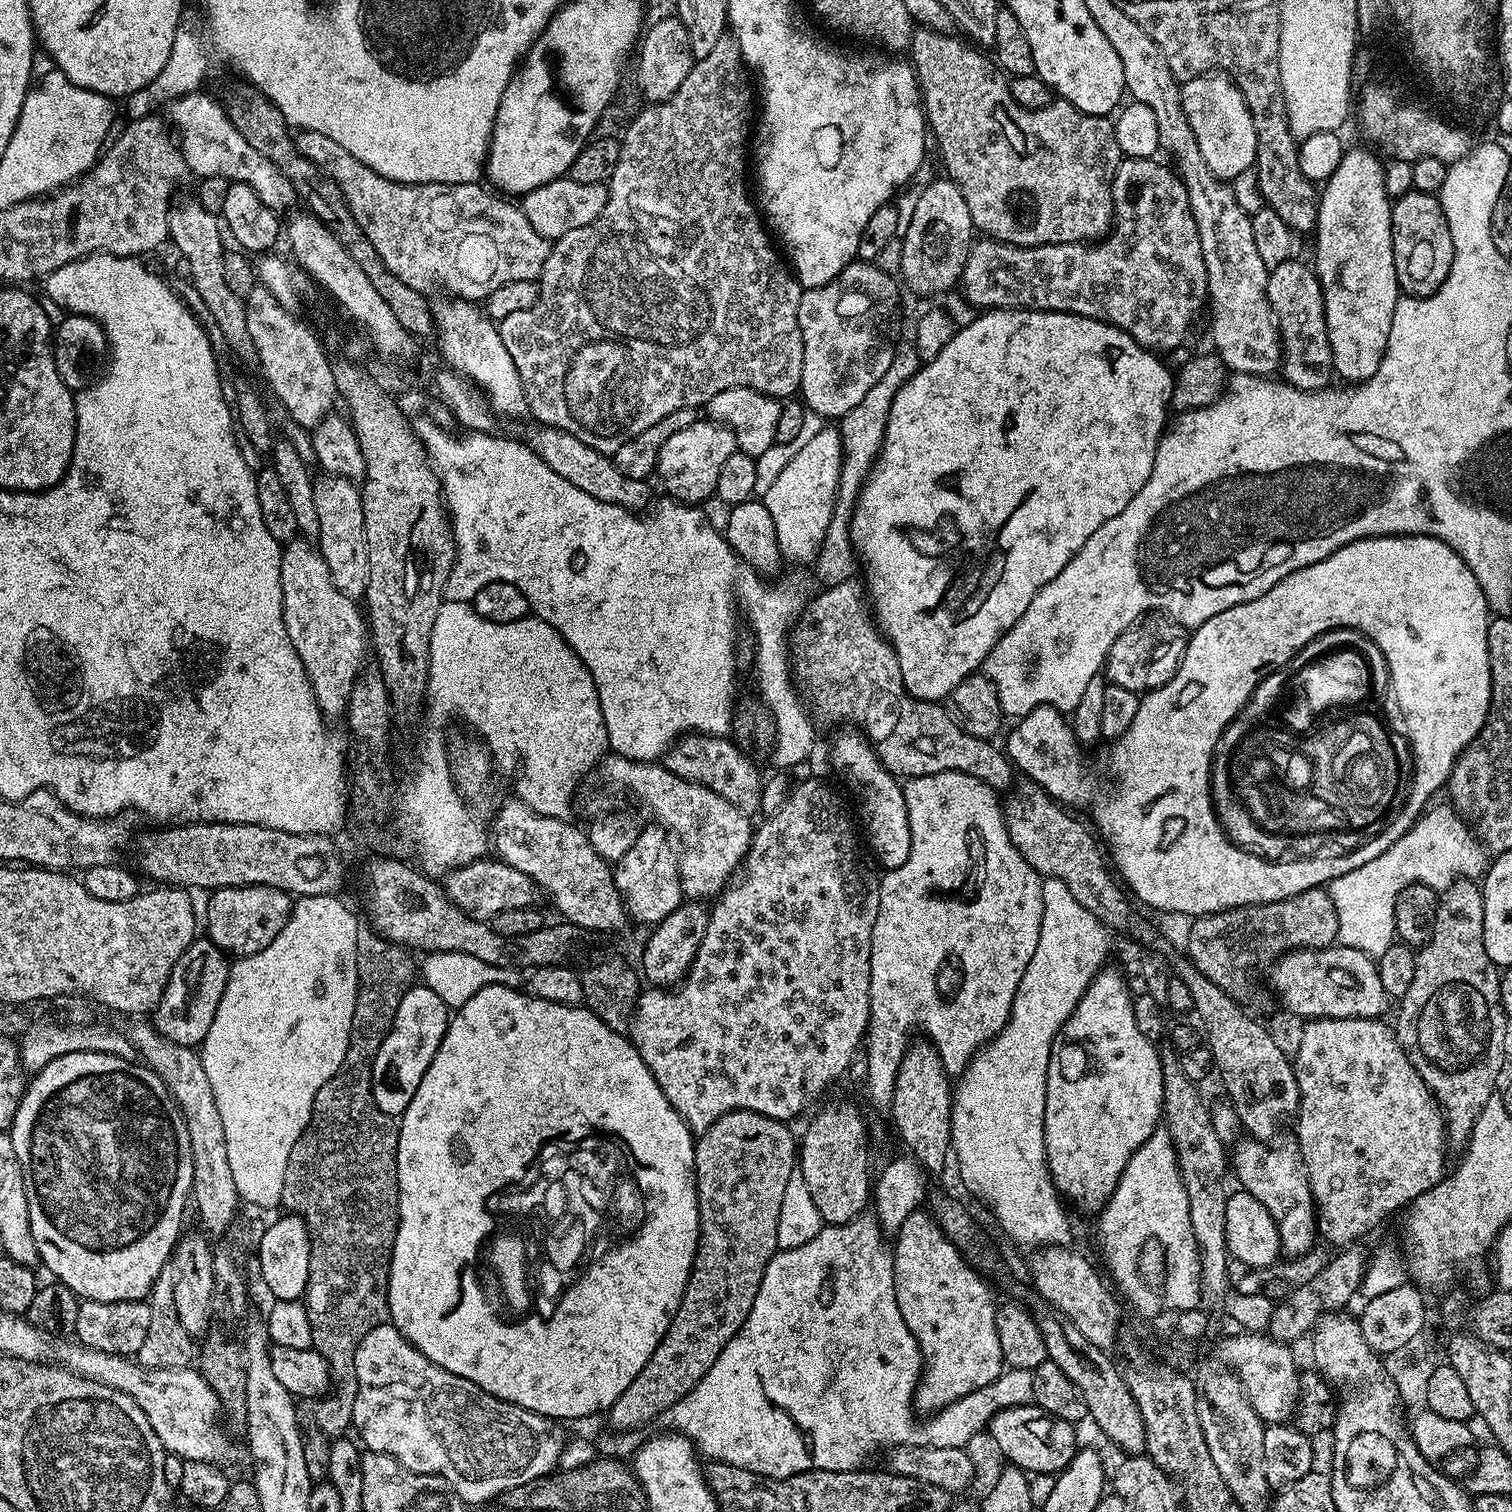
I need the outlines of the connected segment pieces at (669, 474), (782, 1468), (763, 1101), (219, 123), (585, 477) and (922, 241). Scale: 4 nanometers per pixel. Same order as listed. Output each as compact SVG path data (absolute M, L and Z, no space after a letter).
M698 418L686 430L678 430L667 440L658 454L655 475L660 476L671 499L689 506L700 506L707 496L711 497L718 486L718 473L726 458L737 452L734 434L724 424L707 418Z
M861 1214L848 1224L825 1226L817 1236L812 1236L797 1248L786 1248L777 1251L766 1266L766 1274L762 1274L762 1286L758 1286L758 1298L754 1298L754 1306L750 1306L750 1314L744 1326L726 1342L722 1354L718 1354L718 1362L710 1366L710 1370L666 1413L671 1427L681 1436L696 1445L701 1457L721 1464L742 1466L742 1470L757 1472L770 1478L790 1478L794 1474L816 1470L831 1472L850 1472L861 1467L868 1452L875 1448L891 1450L903 1444L916 1444L920 1432L916 1429L917 1413L914 1411L916 1399L916 1383L920 1381L922 1357L920 1343L916 1336L910 1334L910 1326L906 1326L906 1318L902 1318L902 1310L898 1310L898 1298L894 1294L894 1266L892 1265L893 1249L886 1241L886 1233L880 1228L875 1215Z
M813 778L813 779L811 779L811 780L802 780L802 781L799 781L799 783L797 783L797 784L796 784L796 785L795 785L795 787L793 787L793 788L792 788L792 789L791 789L791 791L789 791L789 793L788 793L788 796L787 796L787 797L786 797L786 798L785 798L785 799L784 799L784 805L782 805L782 807L781 807L781 808L779 808L779 809L778 809L778 811L776 811L776 812L775 812L775 814L772 814L772 815L769 815L769 816L768 816L768 817L767 817L767 819L765 819L765 820L768 820L768 821L766 821L766 822L765 822L765 824L764 824L764 825L762 825L762 826L761 826L761 828L760 828L760 825L759 825L759 827L757 827L757 828L756 828L756 829L755 829L755 831L753 831L753 834L752 834L752 846L751 846L751 848L749 848L749 850L748 850L748 855L747 855L747 856L745 856L745 857L744 857L744 862L743 862L743 865L742 865L742 875L741 875L741 876L740 876L740 877L739 877L739 880L740 880L740 879L741 879L741 880L740 880L740 884L736 884L736 883L733 883L733 884L732 884L732 885L731 885L731 886L728 886L728 887L725 887L725 889L724 889L724 891L723 891L723 892L722 892L722 893L721 893L721 894L720 894L720 896L719 896L719 898L718 898L718 899L717 899L717 900L716 900L716 901L715 901L715 903L713 903L713 904L712 904L712 905L711 905L711 908L710 908L710 919L709 919L709 922L708 922L708 925L707 925L707 926L706 926L706 934L705 934L705 935L704 935L704 937L703 937L703 938L702 938L702 942L701 942L701 943L700 943L700 949L699 949L699 950L698 950L698 954L697 954L697 955L696 955L696 957L695 957L695 958L694 958L694 962L693 962L693 963L692 963L692 965L691 965L691 966L690 966L690 970L689 970L689 971L688 971L688 975L687 975L687 977L686 977L686 979L685 979L685 980L684 980L684 981L683 981L683 983L681 983L681 984L680 984L680 985L679 985L679 986L676 986L676 987L671 987L671 988L658 988L658 987L655 987L655 986L648 986L648 987L645 987L645 988L644 988L644 989L643 989L643 991L641 991L641 993L640 993L640 997L639 997L639 998L638 998L638 1002L637 1002L637 1003L636 1003L636 1012L635 1012L635 1014L634 1014L634 1015L633 1015L633 1016L632 1016L632 1027L631 1027L631 1029L630 1029L630 1039L631 1039L631 1042L632 1042L632 1044L633 1044L633 1045L634 1045L634 1046L635 1046L635 1048L636 1048L636 1049L637 1049L637 1050L638 1050L638 1054L639 1054L639 1055L640 1055L640 1057L641 1057L641 1058L642 1058L642 1062L646 1062L646 1066L647 1066L647 1067L648 1067L648 1069L649 1069L649 1070L650 1070L650 1074L654 1074L654 1082L658 1082L658 1086L659 1086L659 1087L660 1087L660 1089L661 1089L661 1090L662 1090L662 1094L666 1094L666 1102L670 1102L670 1106L674 1106L674 1110L678 1110L678 1114L679 1114L679 1115L680 1115L680 1116L681 1116L681 1118L682 1118L682 1119L684 1119L684 1120L685 1120L685 1122L686 1122L686 1123L688 1123L688 1128L689 1128L689 1130L691 1130L691 1131L692 1131L692 1132L693 1132L693 1134L699 1134L699 1133L701 1133L701 1132L705 1132L705 1131L706 1131L706 1130L710 1130L710 1126L714 1126L714 1122L718 1122L718 1118L722 1118L722 1117L723 1117L723 1116L724 1116L724 1115L726 1115L726 1114L727 1114L727 1112L736 1112L736 1111L738 1111L738 1110L739 1110L739 1108L745 1108L745 1109L746 1109L746 1110L750 1110L750 1111L751 1111L751 1112L757 1112L757 1113L758 1113L758 1114L762 1114L762 1115L763 1115L763 1116L765 1116L765 1117L766 1117L766 1118L774 1118L774 1119L775 1119L775 1120L782 1120L782 1121L785 1121L785 1122L792 1122L792 1119L794 1119L794 1118L795 1118L795 1116L796 1116L796 1115L798 1115L798 1114L799 1114L799 1112L800 1112L800 1111L802 1111L802 1110L803 1110L803 1108L804 1108L804 1107L806 1107L806 1106L807 1106L807 1104L808 1104L808 1092L820 1092L820 1091L822 1091L822 1090L823 1090L823 1088L824 1088L824 1087L826 1087L826 1086L827 1086L827 1084L832 1084L832 1083L834 1083L834 1082L835 1082L835 1080L836 1080L836 1079L838 1079L838 1078L839 1078L839 1076L840 1076L840 1075L842 1075L842 1074L843 1074L843 1072L844 1072L844 1071L846 1071L846 1070L847 1070L847 1068L848 1068L848 1067L850 1067L850 1066L851 1066L851 1064L852 1064L852 1059L854 1059L854 1058L855 1058L855 1056L856 1056L856 1051L858 1051L858 1050L859 1050L859 1048L860 1048L860 1044L861 1044L861 1048L862 1048L862 1041L863 1041L863 1040L864 1040L864 1039L865 1039L865 1036L866 1036L866 1033L867 1033L867 1031L868 1031L868 1017L869 1017L869 1015L870 1015L870 1013L869 1013L869 1011L868 1011L868 987L869 987L869 986L870 986L870 946L871 946L871 945L872 945L872 931L873 931L873 930L874 930L874 922L875 922L875 921L876 921L876 919L877 919L877 918L878 918L878 906L879 906L879 905L880 905L880 881L881 881L881 877L880 877L880 876L879 876L879 875L878 875L878 872L877 872L877 869L876 869L876 868L875 868L875 867L873 867L873 865L872 865L872 864L871 864L871 863L869 863L869 864L870 864L870 865L868 865L868 864L864 864L864 865L862 865L862 866L861 866L861 868L860 868L860 864L859 864L859 862L858 862L858 861L856 861L856 855L858 855L858 854L859 854L859 852L860 852L860 844L861 844L861 848L862 848L862 840L861 840L861 837L860 837L860 840L859 840L859 838L858 838L858 837L856 837L856 828L857 828L857 825L856 825L856 824L855 824L855 823L854 823L854 816L853 816L853 813L852 813L852 816L851 816L851 814L850 814L850 813L848 813L848 808L847 808L847 806L846 806L846 805L844 805L844 800L843 800L843 798L842 798L842 797L840 797L840 796L839 796L839 794L838 794L838 793L836 793L836 792L835 792L835 790L834 790L834 789L832 789L832 788L831 788L831 786L830 786L830 785L828 785L828 784L823 784L823 782L822 782L822 781L820 781L820 780L819 780L819 778Z
M197 90L185 96L177 96L167 108L167 119L170 124L172 119L174 132L176 127L178 147L193 177L217 176L223 182L245 184L254 190L254 194L258 194L258 198L262 198L262 202L266 202L266 206L277 210L297 203L294 186L286 182L282 170L278 170L270 158L262 158L262 154L258 154L258 150L254 150L254 146L250 146L250 142L238 134L223 103L220 105L218 101L211 100L204 90Z
M536 426L530 447L538 454L538 458L542 458L542 462L546 462L546 466L550 466L550 470L554 470L554 474L562 474L566 482L578 486L578 490L586 490L586 494L590 494L590 498L598 498L598 502L610 502L629 510L644 510L653 503L651 483L648 480L626 478L626 474L618 470L611 455L594 450L594 446L586 446L586 442L574 438L574 434L566 430Z
M941 178L928 184L920 192L912 217L907 217L902 228L902 266L899 275L912 292L920 296L936 296L948 292L961 283L968 250L974 243L974 225L970 206L962 198L962 190L954 180Z

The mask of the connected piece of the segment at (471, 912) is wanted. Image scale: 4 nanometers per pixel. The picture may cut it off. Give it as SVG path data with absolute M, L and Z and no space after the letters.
M481 858L471 860L468 864L461 864L449 871L445 880L442 880L442 887L447 893L448 899L457 904L470 918L482 920L485 922L492 921L498 914L502 914L502 910L522 910L523 908L531 908L537 903L536 899L541 899L542 893L537 888L536 883L526 874L522 874L522 870L514 870L514 866L505 864L499 858Z

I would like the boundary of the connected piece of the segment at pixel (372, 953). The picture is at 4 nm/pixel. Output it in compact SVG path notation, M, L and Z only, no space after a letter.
M369 926L357 927L356 931L360 934L360 955L356 957L356 972L360 975L360 984L356 987L356 1009L354 1010L354 1018L352 1019L352 1041L348 1044L346 1050L346 1058L344 1064L340 1067L334 1078L328 1081L328 1194L322 1188L316 1188L316 1196L312 1198L312 1202L308 1202L308 1194L306 1194L306 1202L294 1202L294 1206L289 1209L293 1211L295 1216L303 1220L304 1225L308 1227L308 1241L312 1245L312 1268L308 1276L310 1288L307 1293L310 1294L310 1328L314 1330L312 1344L318 1346L322 1354L322 1358L328 1360L328 1371L331 1379L334 1381L334 1387L330 1394L323 1398L304 1398L296 1404L296 1422L300 1426L300 1431L304 1438L304 1457L306 1458L306 1470L310 1474L312 1480L319 1480L324 1473L324 1452L330 1452L330 1442L339 1440L345 1435L344 1431L349 1431L352 1422L352 1411L354 1410L354 1398L358 1390L358 1378L354 1370L354 1354L356 1347L362 1342L362 1338L366 1338L366 1334L370 1334L370 1330L374 1330L380 1324L389 1323L388 1315L388 1279L390 1278L390 1262L392 1261L392 1251L394 1250L394 1242L396 1241L396 1231L398 1230L398 1222L400 1221L400 1191L398 1190L398 1166L396 1159L398 1158L398 1138L400 1137L400 1125L393 1117L388 1116L382 1110L378 1110L378 1106L374 1102L374 1094L372 1093L372 1060L378 1054L378 1050L382 1046L382 1042L386 1038L386 1034L390 1030L390 1026L394 1022L394 1014L398 1014L398 1005L402 1002L402 998L406 998L406 994L414 987L418 980L418 964L412 961L413 953L405 948L402 944L395 944L394 941L384 940Z

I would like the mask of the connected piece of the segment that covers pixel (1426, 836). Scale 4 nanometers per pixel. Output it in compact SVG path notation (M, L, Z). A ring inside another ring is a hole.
M1437 803L1429 807L1416 824L1386 854L1366 862L1366 866L1358 866L1358 870L1350 870L1350 874L1342 874L1342 878L1334 878L1327 885L1326 891L1334 902L1334 910L1338 910L1337 941L1345 948L1362 950L1367 956L1379 958L1386 954L1386 950L1397 939L1395 930L1395 903L1402 890L1411 884L1425 884L1442 894L1457 880L1461 878L1476 878L1487 869L1490 863L1489 853L1480 843L1475 831L1470 827L1469 821L1456 811L1451 803Z

